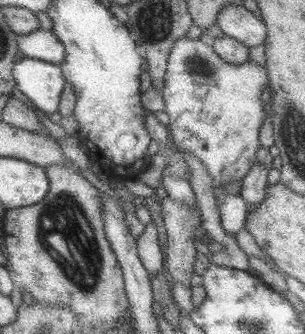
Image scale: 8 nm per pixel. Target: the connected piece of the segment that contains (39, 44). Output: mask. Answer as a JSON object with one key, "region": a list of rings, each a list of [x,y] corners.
{"region":[[[41,27],[27,34],[19,34],[17,42],[20,53],[24,57],[60,64],[66,55],[64,46],[57,35]]]}

